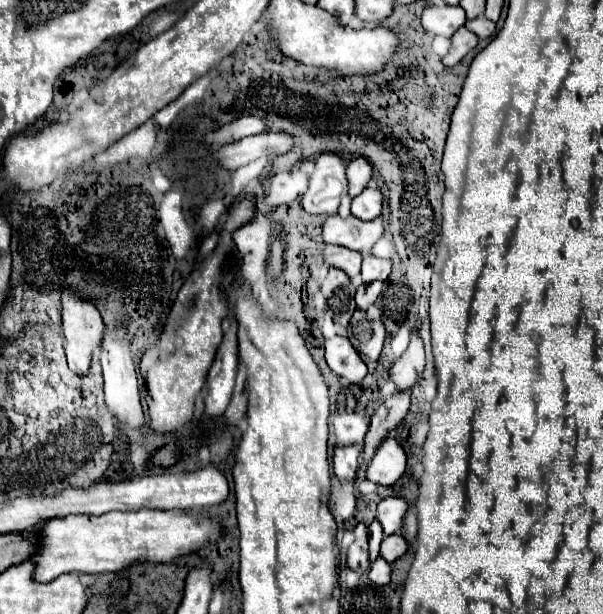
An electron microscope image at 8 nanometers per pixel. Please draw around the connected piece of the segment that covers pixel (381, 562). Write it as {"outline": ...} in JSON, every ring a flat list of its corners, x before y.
{"outline":[[377,558,375,562,373,562,373,566,371,566,371,570,369,570,369,580,373,582,373,584,389,584,389,580,391,580,391,572,393,572,393,564,389,564,385,558]]}

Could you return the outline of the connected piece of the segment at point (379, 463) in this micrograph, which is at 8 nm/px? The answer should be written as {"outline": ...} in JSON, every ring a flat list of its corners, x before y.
{"outline":[[387,438,375,452,373,462,367,468,367,478,375,484,393,486,405,472,407,456,397,438]]}

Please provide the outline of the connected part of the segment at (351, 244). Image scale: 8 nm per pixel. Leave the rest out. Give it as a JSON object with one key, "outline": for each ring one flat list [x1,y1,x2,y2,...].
{"outline":[[329,216,323,226,323,238,327,244,345,246,357,252,369,252,373,244,383,236,383,218,363,222,355,216,341,218]]}

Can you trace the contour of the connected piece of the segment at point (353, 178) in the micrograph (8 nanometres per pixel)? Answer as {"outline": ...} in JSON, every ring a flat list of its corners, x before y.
{"outline":[[361,156,353,158,347,164,347,178,349,178,349,196,355,198,373,178,373,166,369,164,367,158,361,158]]}

